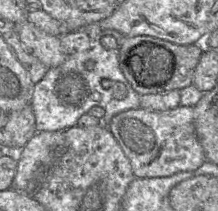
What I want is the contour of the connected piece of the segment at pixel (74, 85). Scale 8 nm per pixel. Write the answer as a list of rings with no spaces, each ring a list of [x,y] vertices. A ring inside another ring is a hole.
[[[98,30],[90,32],[91,47],[83,52],[69,55],[64,63],[47,70],[41,81],[33,85],[31,106],[35,115],[37,132],[64,131],[77,124],[78,119],[87,114],[95,106],[105,110],[101,120],[103,126],[108,127],[111,119],[124,111],[140,108],[140,97],[127,81],[119,67],[119,51],[107,50],[101,44],[104,36],[113,36],[120,46],[125,36],[116,30]],[[87,61],[93,61],[93,69],[85,67]],[[112,85],[125,85],[125,97],[117,100],[113,98]]]

